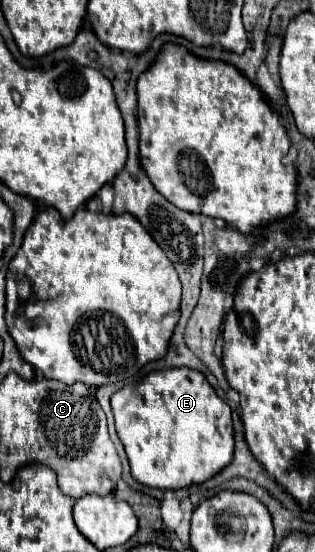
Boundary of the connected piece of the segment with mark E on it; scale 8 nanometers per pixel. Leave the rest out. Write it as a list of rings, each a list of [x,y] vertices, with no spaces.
[[[184,367],[154,371],[116,391],[110,403],[132,477],[146,487],[174,491],[204,483],[232,461],[232,411],[200,371]]]

